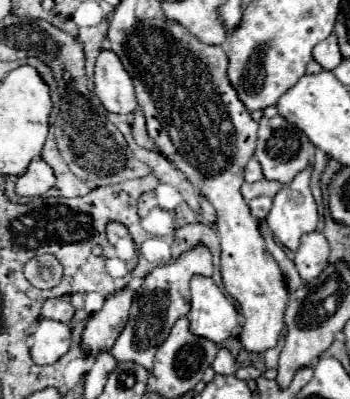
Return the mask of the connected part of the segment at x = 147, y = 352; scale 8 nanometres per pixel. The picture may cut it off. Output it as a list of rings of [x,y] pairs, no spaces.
[[[201,243],[191,247],[189,251],[181,253],[175,261],[153,269],[147,275],[147,279],[143,281],[143,285],[137,289],[137,295],[135,295],[133,305],[131,305],[127,327],[123,329],[123,333],[119,335],[119,339],[115,341],[115,345],[111,349],[111,353],[117,357],[117,361],[133,361],[133,363],[139,363],[139,365],[143,365],[145,369],[151,371],[157,347],[169,335],[173,323],[179,317],[187,315],[189,309],[191,309],[191,293],[189,293],[191,277],[193,275],[211,277],[211,273],[213,273],[211,253]]]

